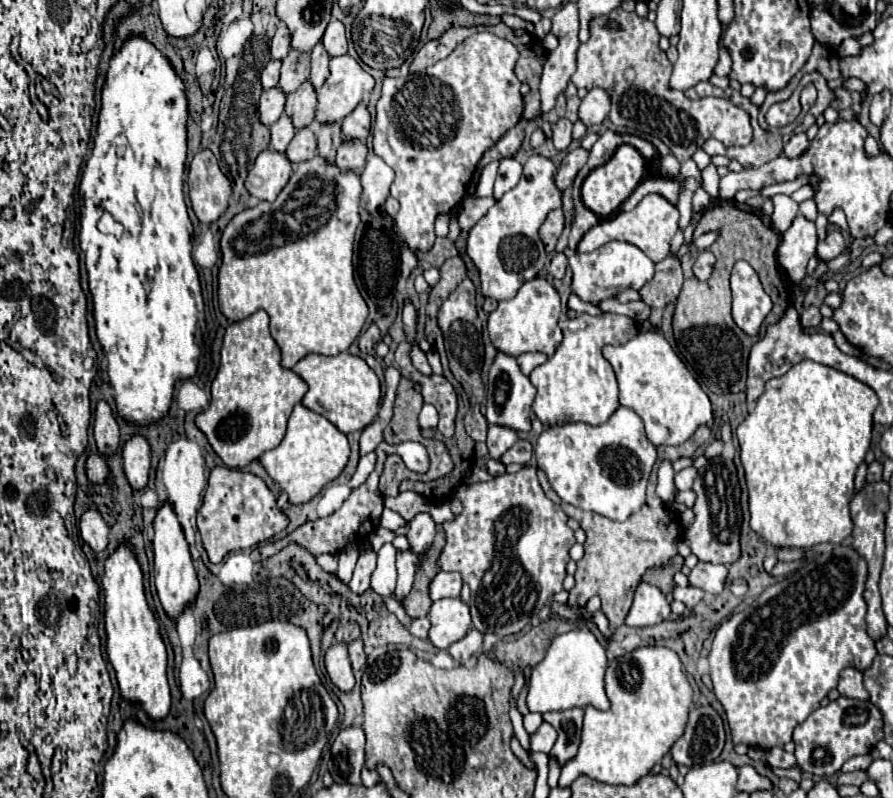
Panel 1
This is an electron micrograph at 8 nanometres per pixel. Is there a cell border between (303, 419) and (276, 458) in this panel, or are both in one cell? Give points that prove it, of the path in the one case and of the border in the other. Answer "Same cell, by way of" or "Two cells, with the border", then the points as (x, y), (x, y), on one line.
Same cell, by way of (291, 438)

